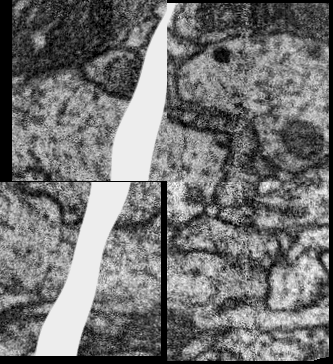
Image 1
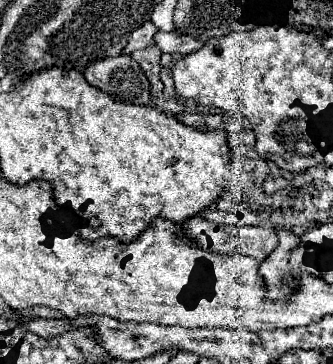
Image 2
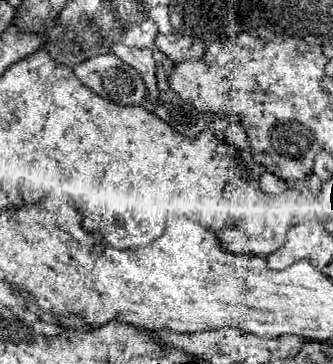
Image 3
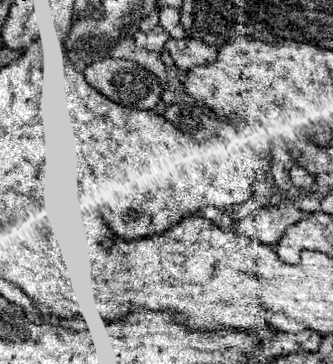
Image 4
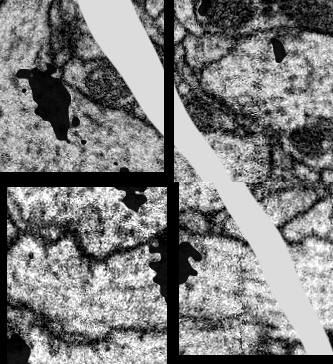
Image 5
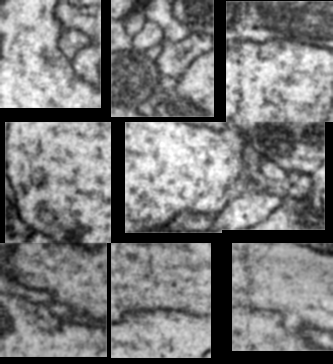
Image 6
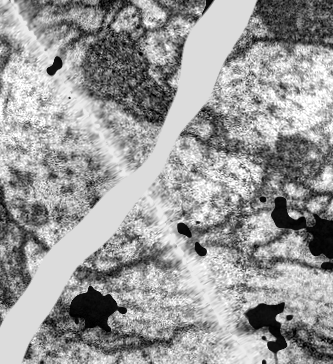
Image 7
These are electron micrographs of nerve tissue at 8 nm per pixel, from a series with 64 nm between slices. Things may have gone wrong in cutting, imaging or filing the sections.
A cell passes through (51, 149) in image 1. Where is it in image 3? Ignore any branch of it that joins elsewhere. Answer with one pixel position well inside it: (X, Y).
(112, 169)

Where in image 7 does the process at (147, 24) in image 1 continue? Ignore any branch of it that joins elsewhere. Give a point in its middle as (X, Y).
(127, 20)

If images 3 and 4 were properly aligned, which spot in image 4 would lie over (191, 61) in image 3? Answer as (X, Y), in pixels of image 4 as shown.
(201, 63)

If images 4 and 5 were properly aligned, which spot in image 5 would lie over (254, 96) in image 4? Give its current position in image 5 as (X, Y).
(268, 87)

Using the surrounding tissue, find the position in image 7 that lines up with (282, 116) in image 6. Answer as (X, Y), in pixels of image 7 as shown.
(296, 123)

